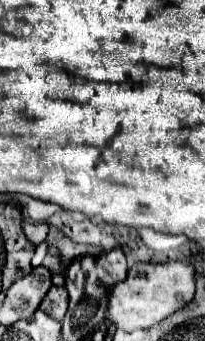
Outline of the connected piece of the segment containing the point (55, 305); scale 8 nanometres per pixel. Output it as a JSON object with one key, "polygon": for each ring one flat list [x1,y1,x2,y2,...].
{"polygon":[[51,287,47,297,43,299,41,303,41,309,51,315,53,319,57,321,63,321,63,315,67,311,67,305,69,305,69,295,67,295,67,289,65,287]]}

